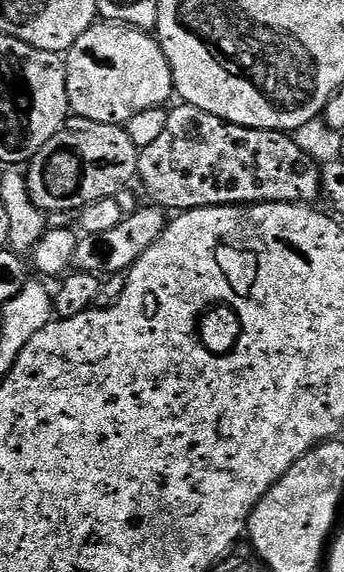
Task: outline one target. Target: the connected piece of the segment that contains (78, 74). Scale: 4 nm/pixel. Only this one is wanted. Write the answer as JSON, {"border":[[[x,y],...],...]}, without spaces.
{"border":[[[98,21],[87,29],[87,33],[83,33],[83,37],[79,37],[79,41],[75,41],[64,60],[69,110],[78,119],[124,125],[131,117],[135,117],[135,113],[143,113],[143,109],[165,107],[168,99],[175,95],[171,65],[160,43],[150,32],[140,31],[137,27]]]}

